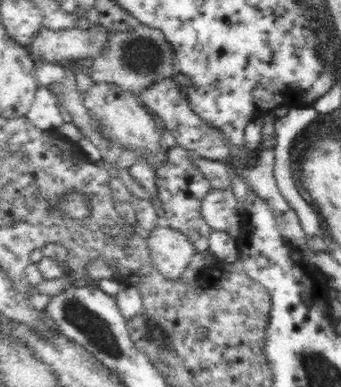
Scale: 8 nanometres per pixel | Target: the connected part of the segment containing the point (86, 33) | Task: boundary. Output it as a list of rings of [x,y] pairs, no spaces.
[[[100,23],[91,24],[89,29],[52,30],[42,26],[36,38],[27,46],[32,60],[61,64],[62,61],[100,56],[104,46],[110,43],[113,34]]]

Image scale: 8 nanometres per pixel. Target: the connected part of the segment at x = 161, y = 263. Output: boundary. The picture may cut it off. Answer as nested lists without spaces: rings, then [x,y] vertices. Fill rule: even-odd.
[[[166,223],[150,231],[147,243],[154,269],[170,280],[178,279],[197,253],[183,232]]]

